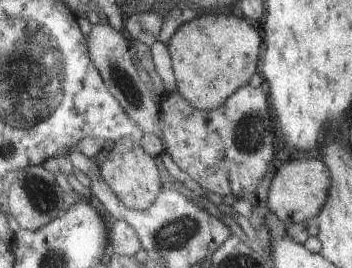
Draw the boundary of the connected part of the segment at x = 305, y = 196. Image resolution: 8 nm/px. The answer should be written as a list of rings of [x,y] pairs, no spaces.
[[[298,159],[282,167],[278,177],[272,183],[272,195],[270,195],[270,207],[288,225],[301,224],[308,219],[319,217],[327,205],[331,195],[333,177],[331,169],[322,159]]]

